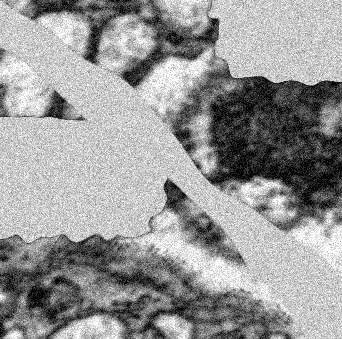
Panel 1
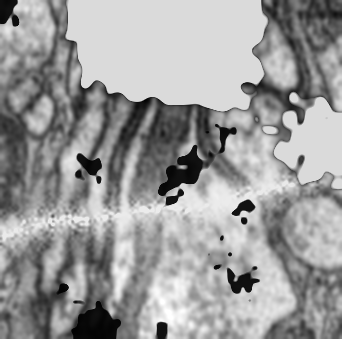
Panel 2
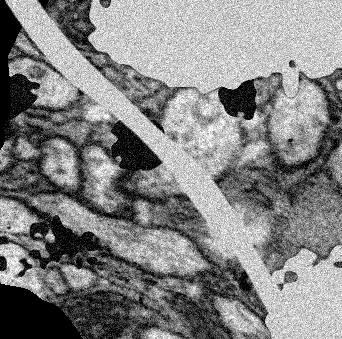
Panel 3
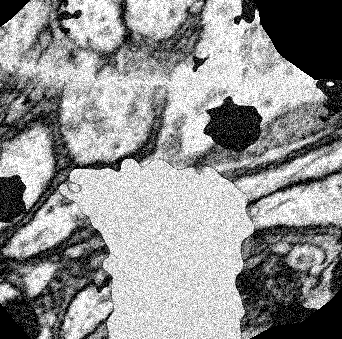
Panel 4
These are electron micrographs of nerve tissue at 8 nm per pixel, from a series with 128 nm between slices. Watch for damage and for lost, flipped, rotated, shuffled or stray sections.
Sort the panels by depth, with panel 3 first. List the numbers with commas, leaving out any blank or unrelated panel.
3, 4, 2, 1

